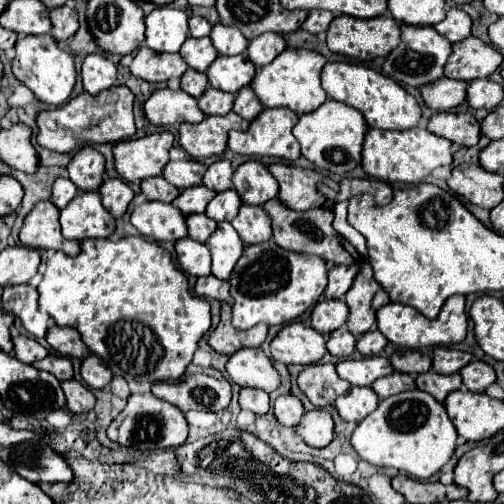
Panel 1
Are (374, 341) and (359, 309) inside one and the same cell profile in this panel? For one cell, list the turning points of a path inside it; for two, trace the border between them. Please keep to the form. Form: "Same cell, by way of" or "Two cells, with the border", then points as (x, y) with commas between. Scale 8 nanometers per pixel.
Two cells, with the border (356, 338), (359, 338), (361, 335), (364, 335), (365, 333), (367, 333), (367, 331), (370, 331), (372, 328), (375, 327)

